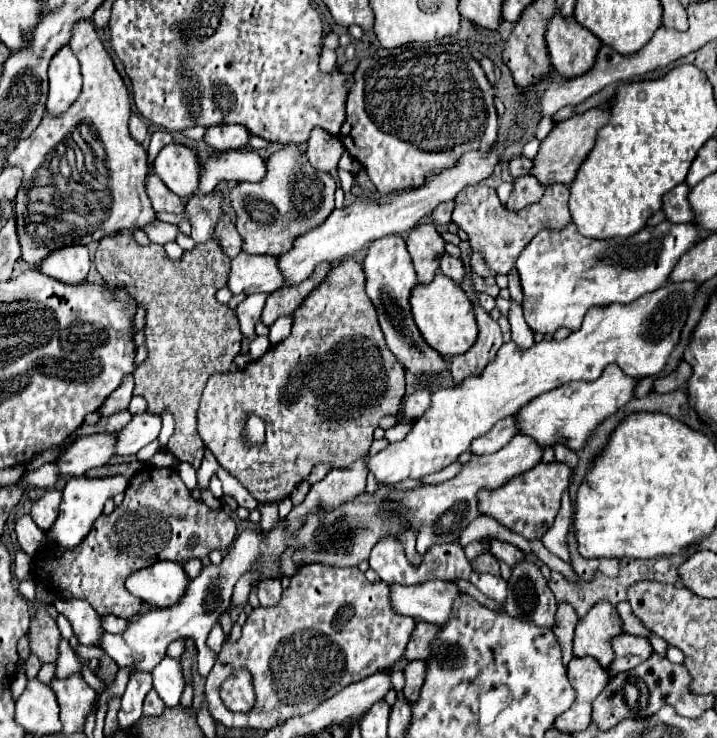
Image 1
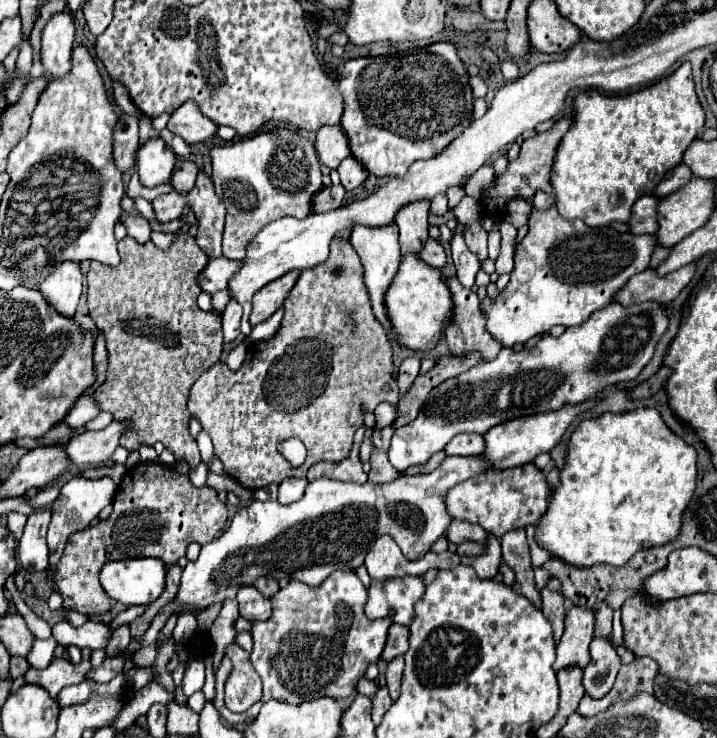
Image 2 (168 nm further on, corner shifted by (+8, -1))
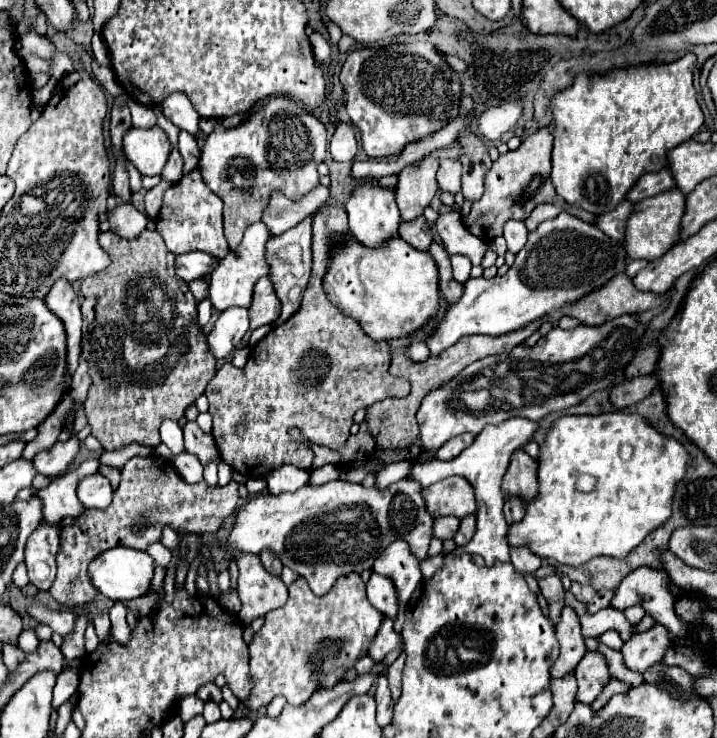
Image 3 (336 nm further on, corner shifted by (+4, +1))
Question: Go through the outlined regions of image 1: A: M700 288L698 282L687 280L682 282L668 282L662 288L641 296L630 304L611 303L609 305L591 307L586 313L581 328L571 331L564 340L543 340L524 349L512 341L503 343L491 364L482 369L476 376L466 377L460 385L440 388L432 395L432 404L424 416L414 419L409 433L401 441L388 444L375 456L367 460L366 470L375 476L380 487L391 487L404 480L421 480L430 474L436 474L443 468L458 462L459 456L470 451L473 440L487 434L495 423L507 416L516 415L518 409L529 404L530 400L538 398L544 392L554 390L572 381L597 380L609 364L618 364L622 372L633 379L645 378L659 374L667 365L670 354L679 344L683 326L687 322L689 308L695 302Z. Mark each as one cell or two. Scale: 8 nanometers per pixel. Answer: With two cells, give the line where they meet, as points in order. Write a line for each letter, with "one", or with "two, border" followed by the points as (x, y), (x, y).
A: one

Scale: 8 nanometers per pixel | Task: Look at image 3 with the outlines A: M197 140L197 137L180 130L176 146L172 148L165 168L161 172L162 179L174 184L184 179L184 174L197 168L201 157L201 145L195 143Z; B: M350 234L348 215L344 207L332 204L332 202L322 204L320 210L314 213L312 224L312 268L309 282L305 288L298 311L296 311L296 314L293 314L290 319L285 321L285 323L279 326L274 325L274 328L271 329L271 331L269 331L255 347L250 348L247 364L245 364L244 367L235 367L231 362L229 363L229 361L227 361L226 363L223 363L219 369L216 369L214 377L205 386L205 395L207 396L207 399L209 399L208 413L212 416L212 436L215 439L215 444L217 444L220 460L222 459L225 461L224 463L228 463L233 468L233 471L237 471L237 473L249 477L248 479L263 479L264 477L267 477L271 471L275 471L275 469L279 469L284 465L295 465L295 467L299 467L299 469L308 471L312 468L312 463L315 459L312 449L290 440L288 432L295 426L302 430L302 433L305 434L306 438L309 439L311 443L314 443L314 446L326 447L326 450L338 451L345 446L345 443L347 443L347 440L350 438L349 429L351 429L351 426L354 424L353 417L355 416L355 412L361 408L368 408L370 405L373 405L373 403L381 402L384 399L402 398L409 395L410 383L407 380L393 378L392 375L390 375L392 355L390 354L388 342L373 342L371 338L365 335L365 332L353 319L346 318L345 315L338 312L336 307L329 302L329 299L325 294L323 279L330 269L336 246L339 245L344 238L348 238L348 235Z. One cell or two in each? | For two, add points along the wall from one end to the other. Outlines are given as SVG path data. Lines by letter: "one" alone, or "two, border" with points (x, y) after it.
A: two, border (175, 147), (182, 159), (184, 173)
B: one

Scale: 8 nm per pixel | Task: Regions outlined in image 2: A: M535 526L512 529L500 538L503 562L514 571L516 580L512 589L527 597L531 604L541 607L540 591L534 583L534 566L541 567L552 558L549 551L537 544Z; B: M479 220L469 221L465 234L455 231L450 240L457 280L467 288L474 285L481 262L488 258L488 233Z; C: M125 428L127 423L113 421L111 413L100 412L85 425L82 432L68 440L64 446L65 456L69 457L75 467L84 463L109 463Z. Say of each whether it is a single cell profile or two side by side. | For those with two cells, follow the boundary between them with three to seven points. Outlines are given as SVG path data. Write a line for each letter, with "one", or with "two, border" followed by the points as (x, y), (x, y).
A: two, border (526, 528), (525, 535), (528, 544), (529, 560), (533, 567)
B: two, border (464, 235), (463, 238), (466, 246), (480, 262)
C: two, border (112, 421), (100, 429), (84, 430)

